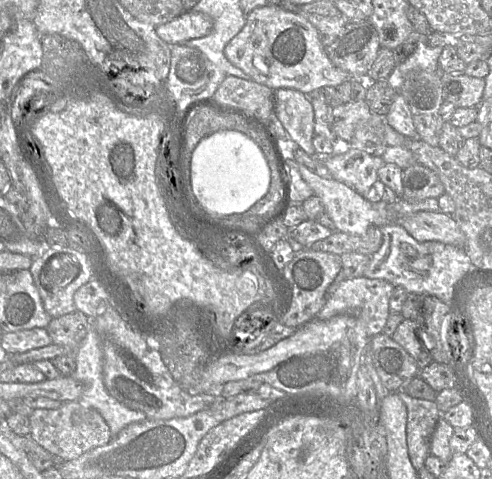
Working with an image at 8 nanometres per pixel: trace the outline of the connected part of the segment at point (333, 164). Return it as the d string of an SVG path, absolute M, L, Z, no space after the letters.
M352 147L343 154L332 154L324 159L331 177L350 186L360 195L377 181L377 171L384 163L380 157Z

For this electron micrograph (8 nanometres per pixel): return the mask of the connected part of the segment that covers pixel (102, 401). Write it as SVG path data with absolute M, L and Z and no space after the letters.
M91 324L90 329L78 348L74 349L73 357L76 362L76 370L71 374L71 377L78 381L83 388L78 402L85 407L91 407L97 410L101 414L109 426L112 437L116 436L129 424L141 422L146 419L146 415L143 412L124 406L105 389L103 383L103 353L101 350L101 342L98 333L92 328Z

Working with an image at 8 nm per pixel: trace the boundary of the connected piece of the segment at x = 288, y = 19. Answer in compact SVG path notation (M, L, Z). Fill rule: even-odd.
M265 5L251 11L242 30L226 45L224 55L254 82L274 91L291 88L310 94L326 86L352 82L350 74L335 67L330 61L314 25L300 14L274 5Z

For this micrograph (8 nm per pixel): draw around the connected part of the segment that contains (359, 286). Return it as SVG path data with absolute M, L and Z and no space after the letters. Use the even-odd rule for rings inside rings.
M364 276L343 280L323 308L317 314L319 320L328 320L336 315L349 315L363 323L369 338L382 333L390 315L389 301L394 286L382 279L369 279Z

